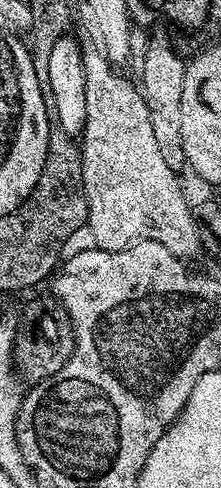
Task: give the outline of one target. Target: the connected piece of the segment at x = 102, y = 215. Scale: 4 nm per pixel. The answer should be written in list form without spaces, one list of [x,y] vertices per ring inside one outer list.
[[[88,42],[81,47],[82,66],[86,70],[86,126],[82,133],[82,178],[84,179],[84,193],[86,194],[86,202],[88,203],[88,218],[86,226],[90,230],[94,230],[94,242],[96,247],[103,252],[117,252],[123,248],[129,248],[131,244],[138,240],[153,240],[162,246],[166,246],[166,250],[170,250],[170,254],[179,256],[181,260],[191,261],[191,256],[201,255],[200,239],[198,238],[198,226],[196,225],[196,217],[193,209],[188,208],[188,200],[184,197],[184,192],[180,189],[180,180],[177,171],[166,162],[166,158],[162,158],[162,150],[158,150],[158,142],[154,139],[154,130],[150,127],[150,110],[144,101],[144,94],[140,91],[135,83],[132,84],[124,76],[119,76],[117,69],[106,58],[106,54],[102,54],[102,50],[97,48],[95,44]]]

